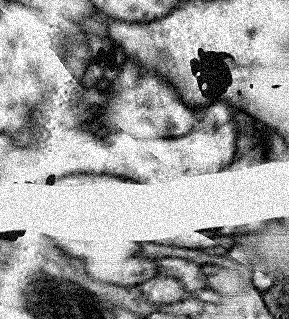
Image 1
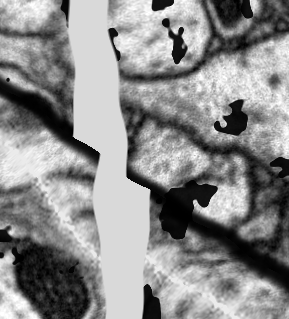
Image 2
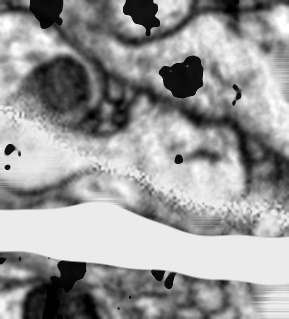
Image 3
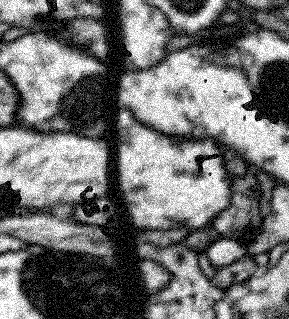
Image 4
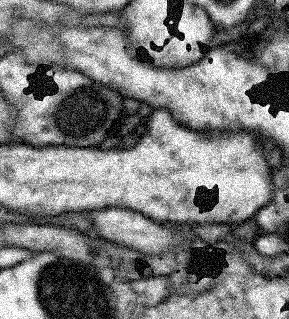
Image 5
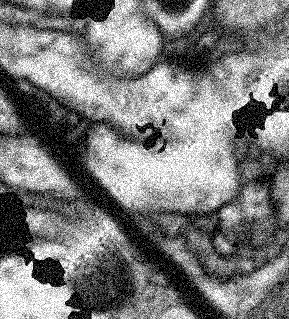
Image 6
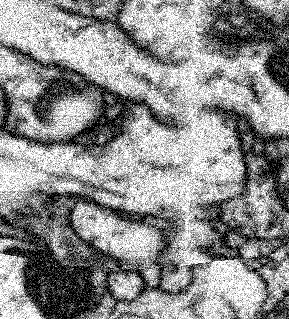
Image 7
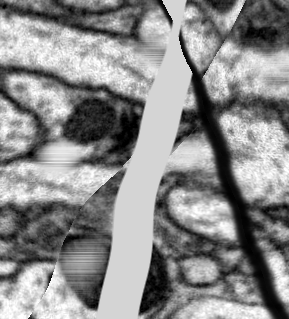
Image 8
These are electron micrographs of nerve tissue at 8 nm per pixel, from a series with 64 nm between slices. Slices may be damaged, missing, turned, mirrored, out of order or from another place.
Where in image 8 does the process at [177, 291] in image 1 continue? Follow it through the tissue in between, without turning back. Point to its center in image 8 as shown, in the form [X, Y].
[201, 269]

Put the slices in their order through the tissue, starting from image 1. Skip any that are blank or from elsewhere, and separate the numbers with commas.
1, 2, 3, 4, 5, 6, 7, 8

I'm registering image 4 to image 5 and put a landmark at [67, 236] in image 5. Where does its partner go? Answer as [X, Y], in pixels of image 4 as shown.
[57, 226]

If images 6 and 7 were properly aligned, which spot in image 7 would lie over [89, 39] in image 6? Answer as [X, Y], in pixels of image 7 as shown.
[119, 27]

